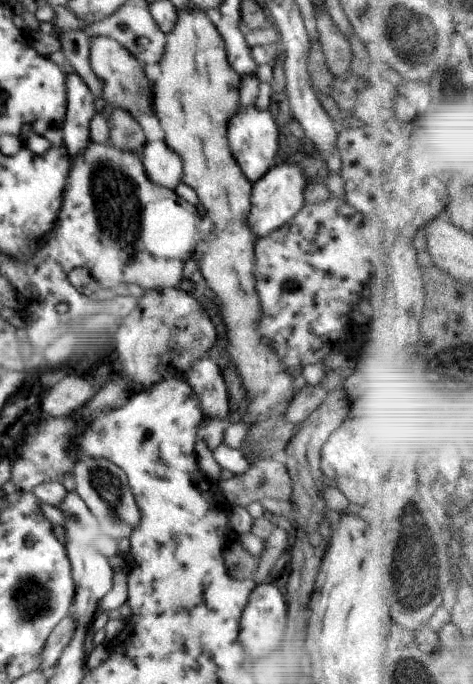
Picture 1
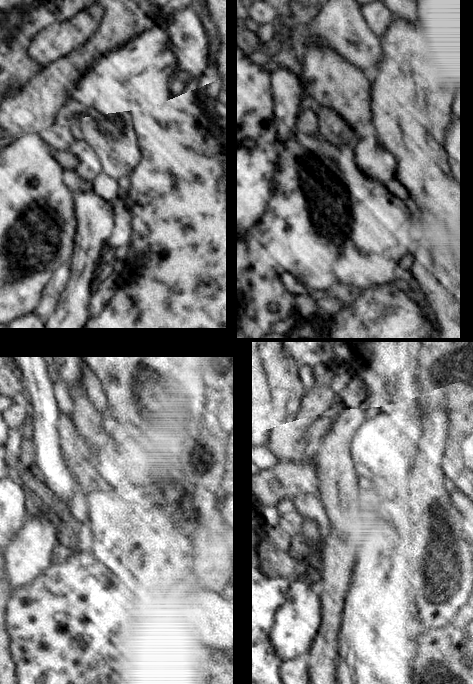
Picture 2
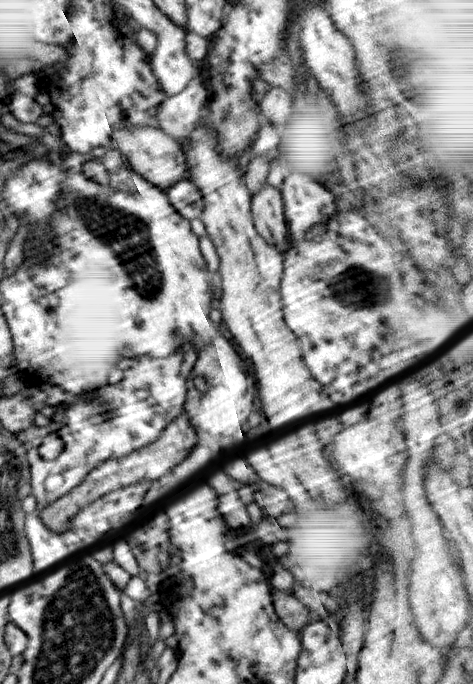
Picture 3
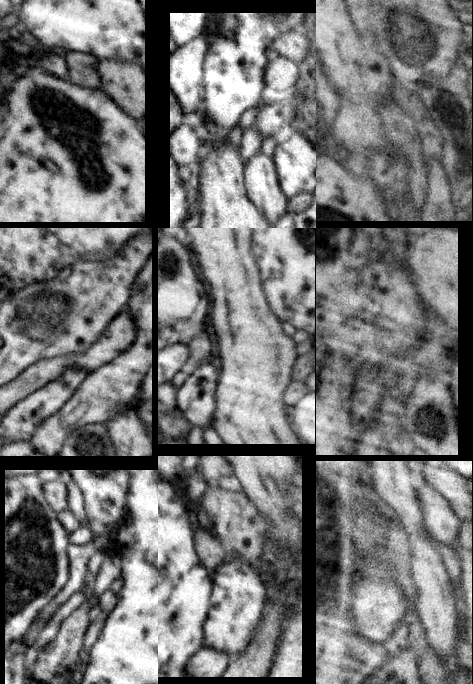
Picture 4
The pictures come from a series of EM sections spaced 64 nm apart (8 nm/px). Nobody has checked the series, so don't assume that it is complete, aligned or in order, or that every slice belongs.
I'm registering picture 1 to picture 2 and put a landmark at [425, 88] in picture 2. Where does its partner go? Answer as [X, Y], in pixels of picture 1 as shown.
[214, 90]

